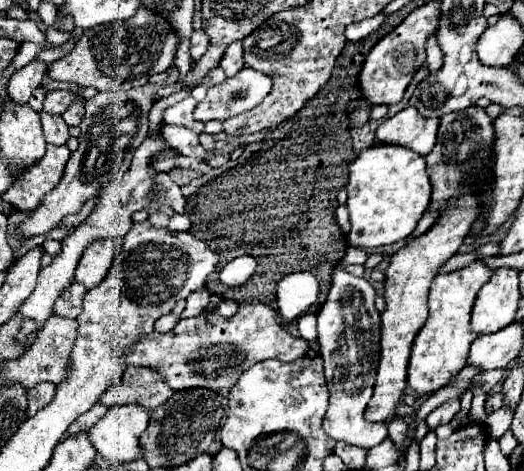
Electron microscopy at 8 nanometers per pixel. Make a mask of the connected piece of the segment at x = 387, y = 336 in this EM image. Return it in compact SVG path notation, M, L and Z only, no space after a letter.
M465 192L463 198L455 200L447 208L447 212L423 236L411 240L391 256L389 268L385 272L385 294L383 294L387 310L381 314L381 362L377 370L379 386L375 386L375 392L365 408L365 420L385 422L387 418L395 416L395 406L401 400L407 384L405 378L411 344L415 334L427 320L427 292L431 288L431 280L437 276L437 268L445 264L463 244L465 236L471 230L471 224L479 214L477 204L479 204L477 198Z

